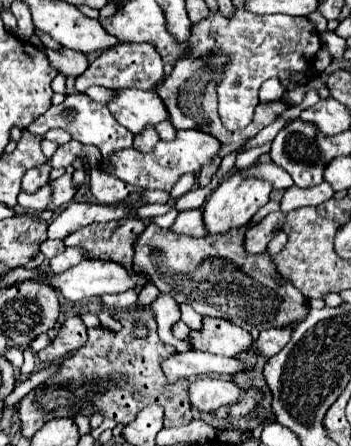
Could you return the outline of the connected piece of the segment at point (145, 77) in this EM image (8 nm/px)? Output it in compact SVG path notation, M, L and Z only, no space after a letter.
M117 44L107 52L101 52L89 68L77 78L75 88L77 92L85 92L89 86L98 85L103 88L139 88L139 90L153 90L157 84L165 80L165 70L161 56L151 48L151 44Z

